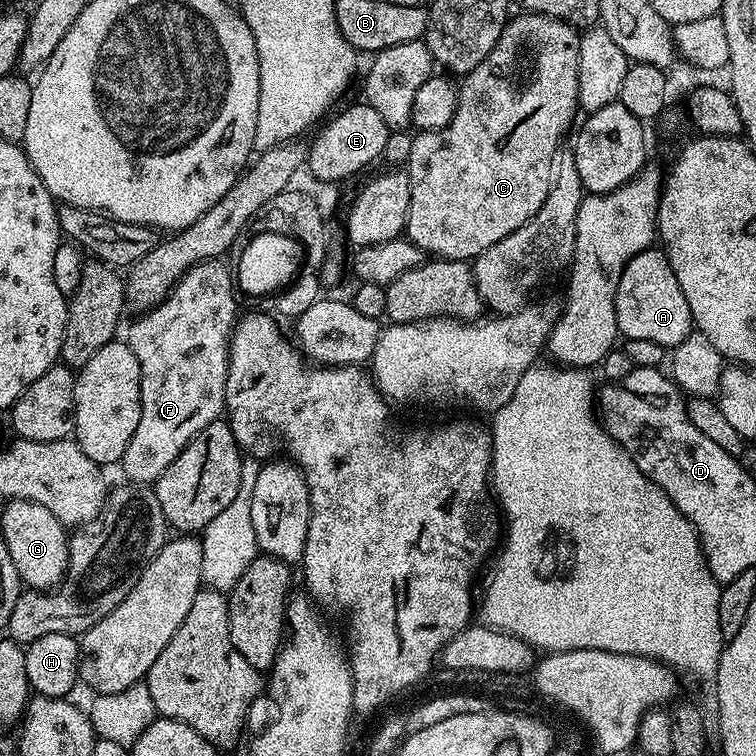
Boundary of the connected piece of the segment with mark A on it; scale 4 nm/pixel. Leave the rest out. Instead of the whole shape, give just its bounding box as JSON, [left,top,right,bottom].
[616,247,694,350]

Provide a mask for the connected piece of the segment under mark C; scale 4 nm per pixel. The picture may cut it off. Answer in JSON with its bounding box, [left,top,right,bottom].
[406,11,580,261]

